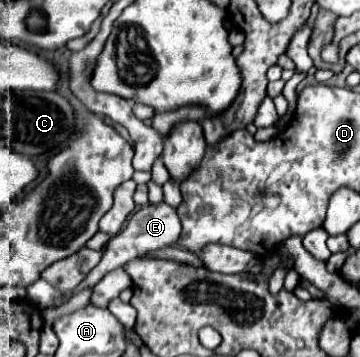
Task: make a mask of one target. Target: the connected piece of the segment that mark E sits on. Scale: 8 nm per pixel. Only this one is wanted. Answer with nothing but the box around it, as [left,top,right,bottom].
[75,202,181,294]

